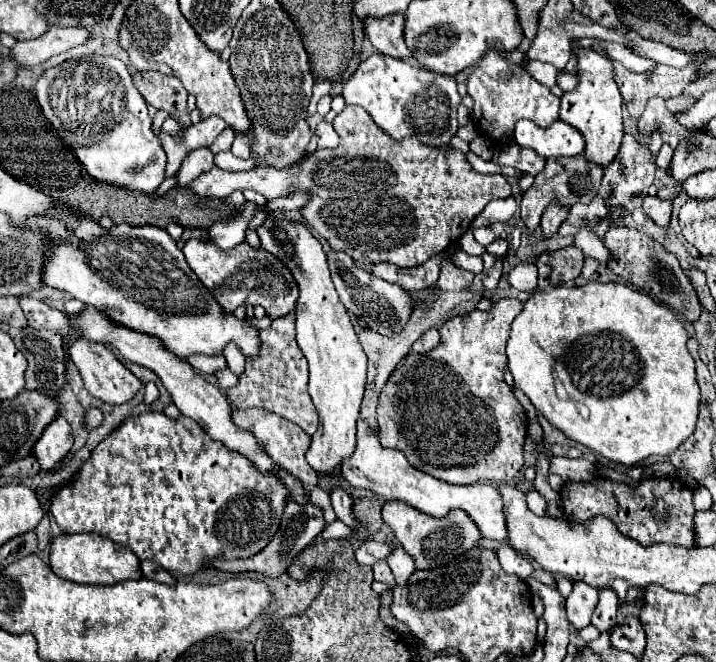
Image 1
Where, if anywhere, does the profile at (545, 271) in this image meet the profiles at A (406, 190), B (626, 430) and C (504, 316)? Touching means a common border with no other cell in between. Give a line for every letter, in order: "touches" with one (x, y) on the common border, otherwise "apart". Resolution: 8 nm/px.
A: apart
B: touches (555, 286)
C: apart

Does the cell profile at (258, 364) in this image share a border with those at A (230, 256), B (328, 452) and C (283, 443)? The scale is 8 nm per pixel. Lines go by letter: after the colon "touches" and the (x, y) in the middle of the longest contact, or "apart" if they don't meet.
A: touches (284, 315)
B: touches (307, 373)
C: touches (279, 415)

